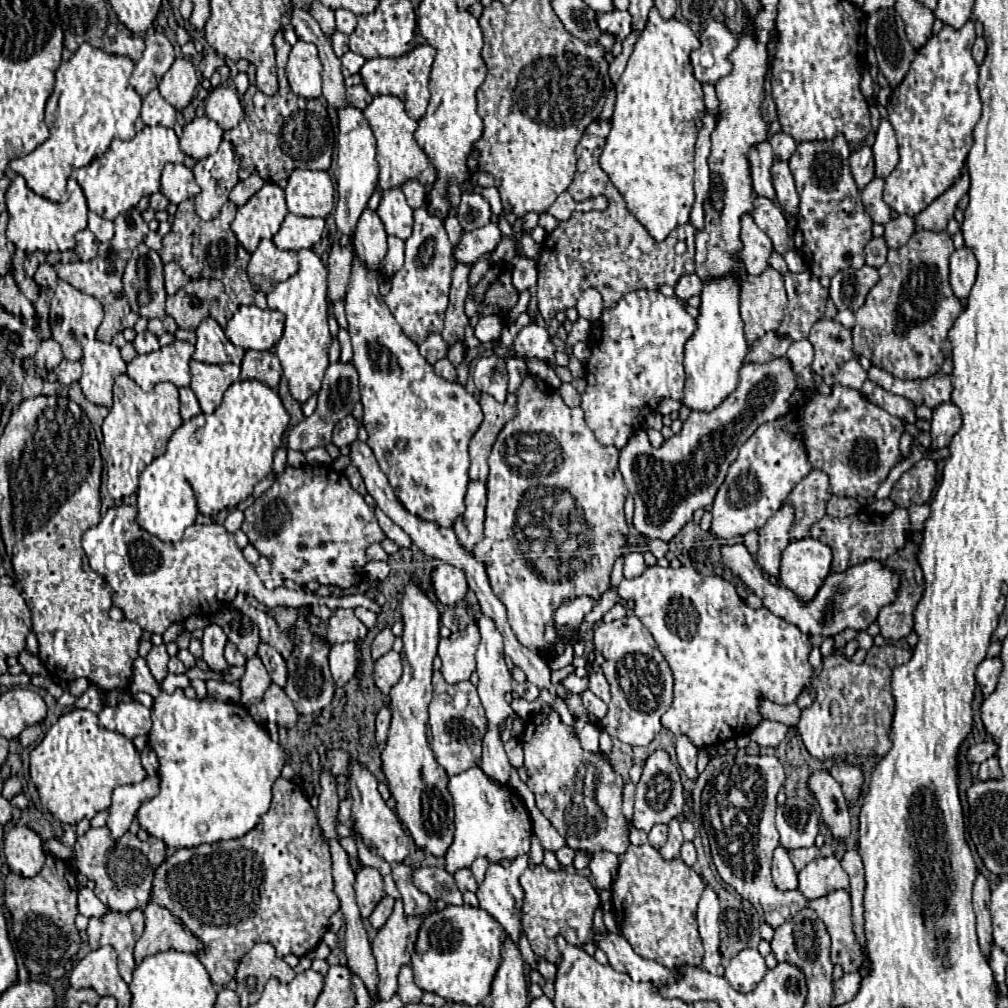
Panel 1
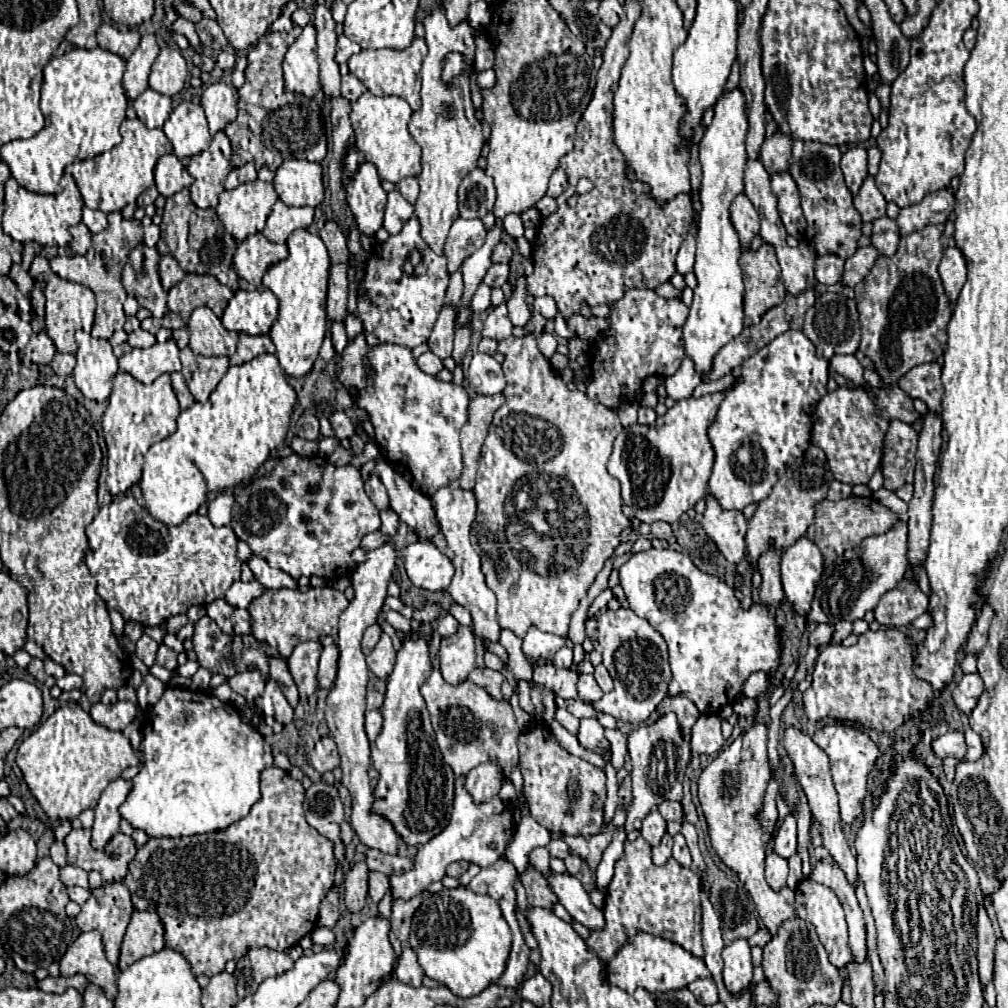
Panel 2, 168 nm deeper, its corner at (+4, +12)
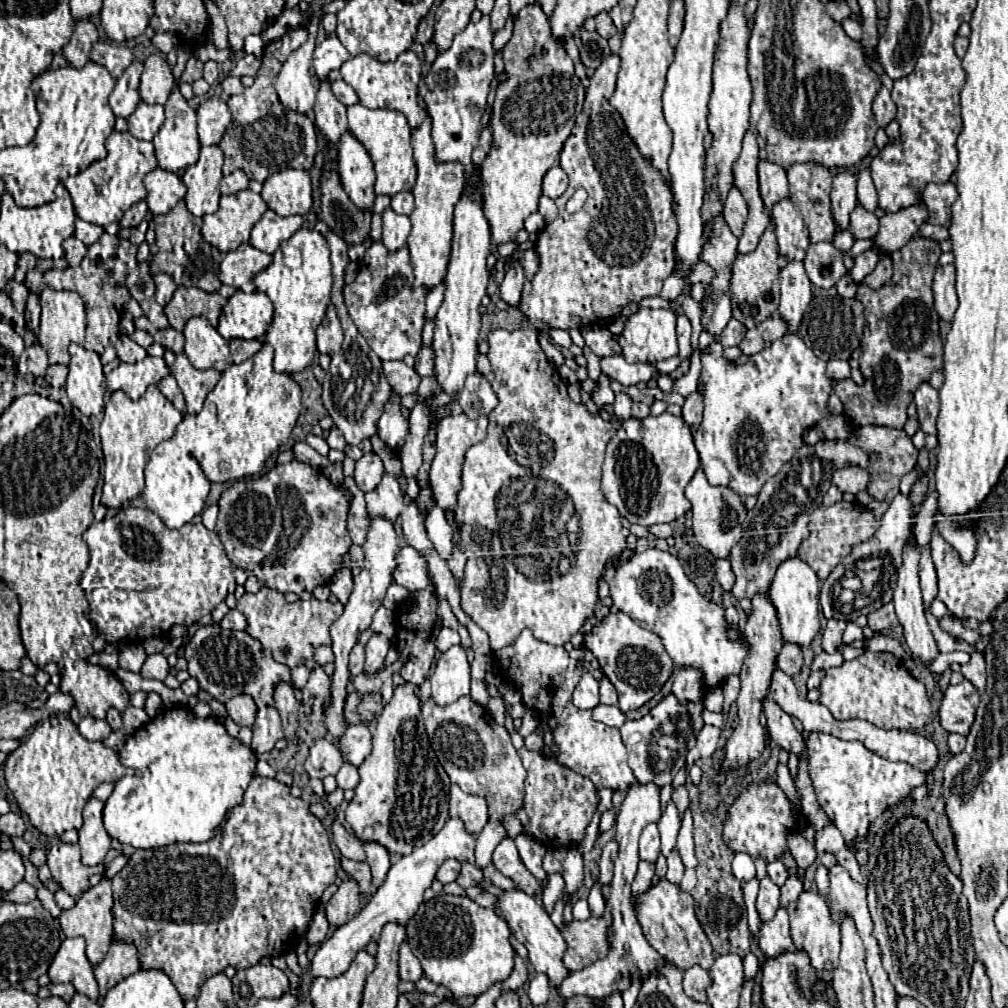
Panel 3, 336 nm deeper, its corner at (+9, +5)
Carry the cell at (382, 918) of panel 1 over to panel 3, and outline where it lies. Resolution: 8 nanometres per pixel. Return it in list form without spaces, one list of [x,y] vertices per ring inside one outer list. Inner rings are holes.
[[[343,858],[341,866],[343,866],[345,872],[351,874],[351,878],[357,880],[361,894],[369,894],[369,896],[373,896],[373,894],[377,892],[377,888],[375,888],[373,882],[371,882],[371,870],[369,870],[369,864],[367,864],[367,862],[353,862],[353,860]]]

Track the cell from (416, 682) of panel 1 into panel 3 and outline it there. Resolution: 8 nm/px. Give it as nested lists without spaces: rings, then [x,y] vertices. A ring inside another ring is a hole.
[[[411,682],[395,686],[391,702],[383,706],[383,712],[377,718],[377,726],[373,732],[373,752],[359,766],[361,782],[355,788],[355,798],[349,802],[345,816],[355,836],[361,842],[379,842],[389,852],[395,854],[411,854],[415,846],[423,846],[433,838],[449,818],[449,776],[443,766],[437,762],[437,756],[429,744],[423,718],[421,718],[421,700],[419,688]]]

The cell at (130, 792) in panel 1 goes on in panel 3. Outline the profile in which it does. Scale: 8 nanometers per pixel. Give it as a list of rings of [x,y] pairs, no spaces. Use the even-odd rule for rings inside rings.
[[[91,798],[83,810],[83,826],[79,830],[79,846],[81,846],[81,862],[87,866],[95,866],[103,862],[107,852],[111,850],[111,838],[105,834],[105,826],[101,822],[101,810],[105,802],[99,798]]]

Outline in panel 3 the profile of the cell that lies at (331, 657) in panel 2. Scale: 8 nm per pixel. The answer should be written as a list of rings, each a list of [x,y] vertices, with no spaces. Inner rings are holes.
[[[317,666],[311,670],[309,682],[303,688],[305,694],[305,704],[309,704],[311,708],[323,708],[325,702],[329,700],[329,676],[323,670],[323,666]]]

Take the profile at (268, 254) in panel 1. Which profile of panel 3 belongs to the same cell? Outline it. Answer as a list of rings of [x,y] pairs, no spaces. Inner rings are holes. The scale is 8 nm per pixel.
[[[241,244],[237,250],[227,252],[221,262],[219,278],[223,284],[233,286],[243,292],[255,292],[253,278],[273,262],[273,256],[253,248],[251,244]]]

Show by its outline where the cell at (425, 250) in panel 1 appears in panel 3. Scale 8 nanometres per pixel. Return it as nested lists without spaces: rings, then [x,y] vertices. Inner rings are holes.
[[[373,242],[359,265],[357,278],[345,286],[345,304],[359,334],[369,342],[381,360],[403,360],[407,354],[417,356],[421,348],[421,330],[425,324],[425,286],[413,288],[413,266],[409,250],[385,250],[381,242]]]

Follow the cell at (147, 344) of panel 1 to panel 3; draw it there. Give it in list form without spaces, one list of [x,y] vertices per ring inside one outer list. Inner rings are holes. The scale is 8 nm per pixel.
[[[121,336],[115,344],[117,348],[117,356],[121,362],[137,362],[143,360],[147,356],[145,348],[141,348],[137,342],[133,342],[129,336]]]

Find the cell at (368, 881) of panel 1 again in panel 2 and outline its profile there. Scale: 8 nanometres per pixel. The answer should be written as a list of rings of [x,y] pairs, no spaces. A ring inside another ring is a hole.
[[[356,863],[348,869],[344,877],[344,903],[350,913],[358,913],[368,897],[368,867],[366,863]]]

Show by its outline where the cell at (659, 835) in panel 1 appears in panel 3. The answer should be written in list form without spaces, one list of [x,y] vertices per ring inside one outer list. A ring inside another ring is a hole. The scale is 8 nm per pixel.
[[[657,824],[645,826],[639,840],[639,858],[647,862],[655,862],[659,856],[659,830]]]

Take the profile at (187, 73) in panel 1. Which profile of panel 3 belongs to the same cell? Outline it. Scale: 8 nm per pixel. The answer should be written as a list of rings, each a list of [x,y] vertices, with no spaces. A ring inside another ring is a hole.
[[[153,54],[145,60],[145,70],[141,74],[139,94],[143,102],[149,104],[165,104],[169,94],[173,92],[175,78],[171,74],[171,66],[159,54]]]

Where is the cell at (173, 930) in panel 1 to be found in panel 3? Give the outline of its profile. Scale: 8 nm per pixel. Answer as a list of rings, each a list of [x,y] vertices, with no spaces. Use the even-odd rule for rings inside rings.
[[[113,940],[105,960],[95,966],[95,978],[99,982],[99,992],[105,994],[109,988],[113,988],[123,978],[131,976],[141,968],[141,954],[133,946],[133,942],[121,942]]]

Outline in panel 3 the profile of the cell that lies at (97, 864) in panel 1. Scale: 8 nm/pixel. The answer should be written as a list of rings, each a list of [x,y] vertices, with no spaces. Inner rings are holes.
[[[57,842],[51,846],[47,866],[51,868],[53,878],[61,882],[63,890],[75,898],[79,896],[79,892],[87,890],[89,876],[103,874],[103,864],[99,864],[97,868],[85,866],[81,862],[79,844],[67,844],[67,842]]]

